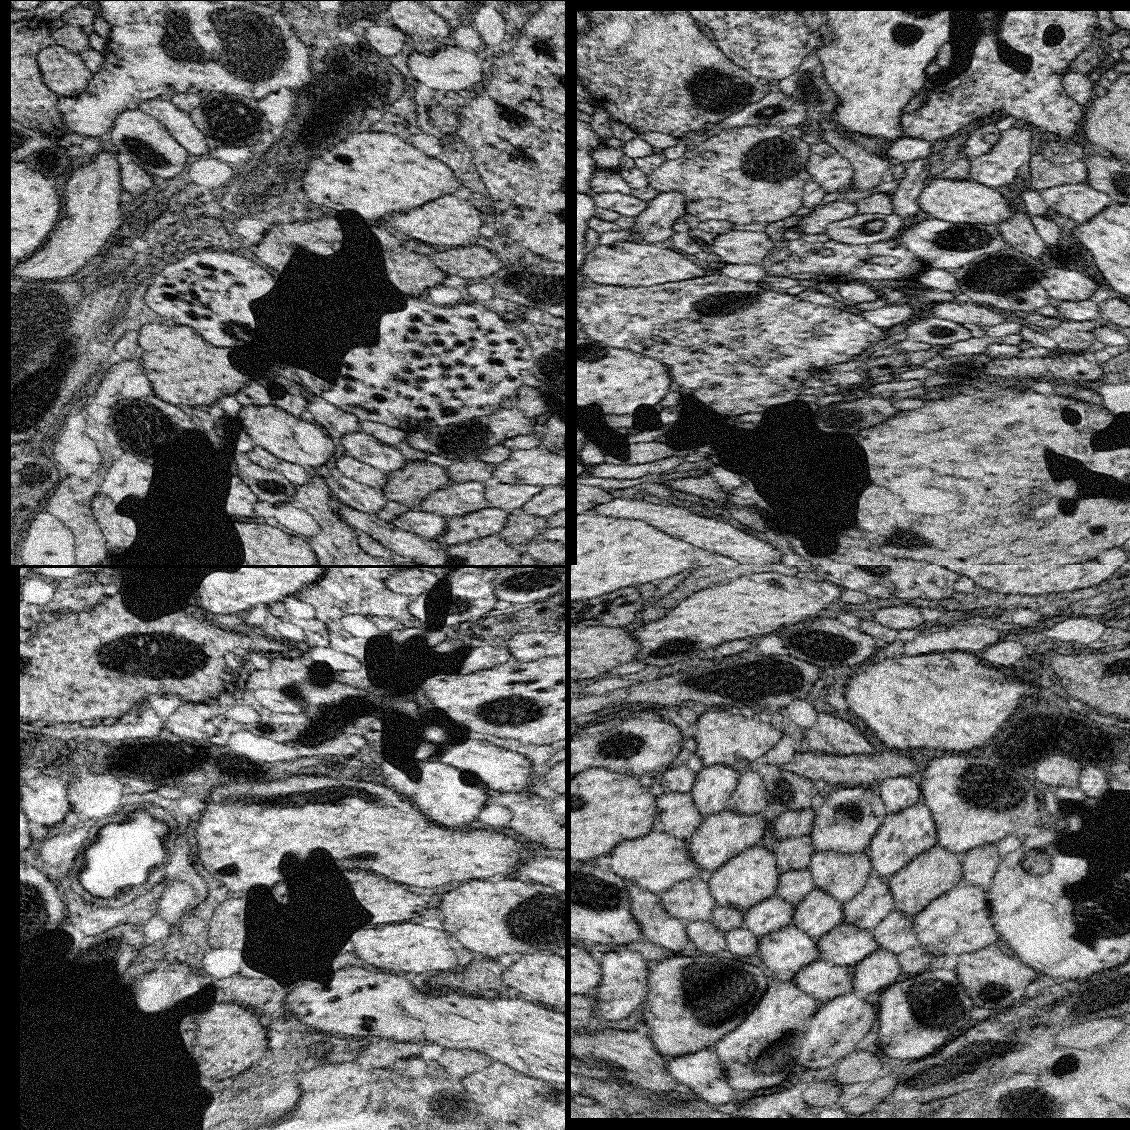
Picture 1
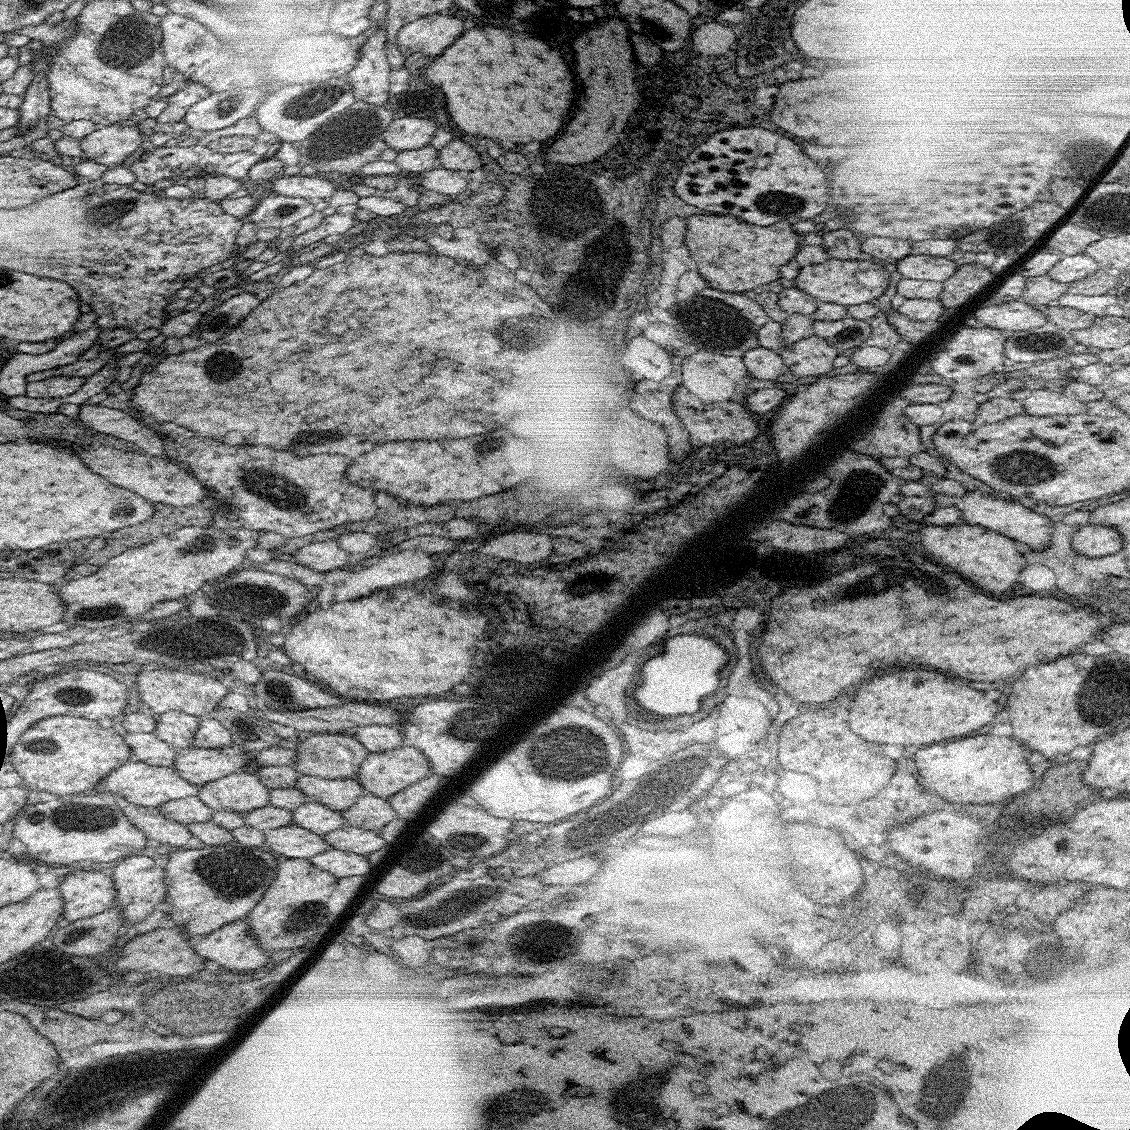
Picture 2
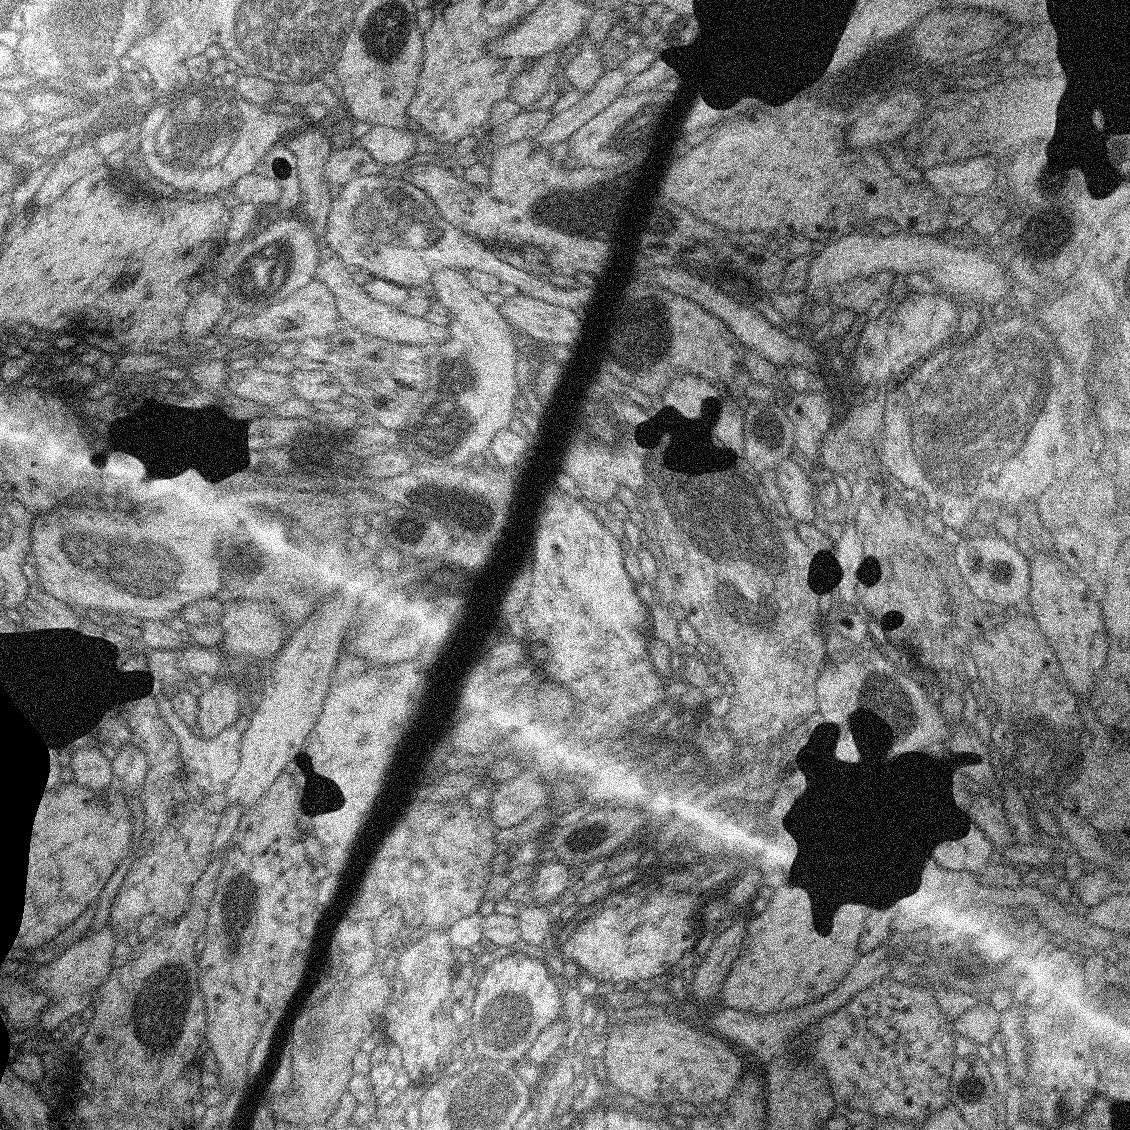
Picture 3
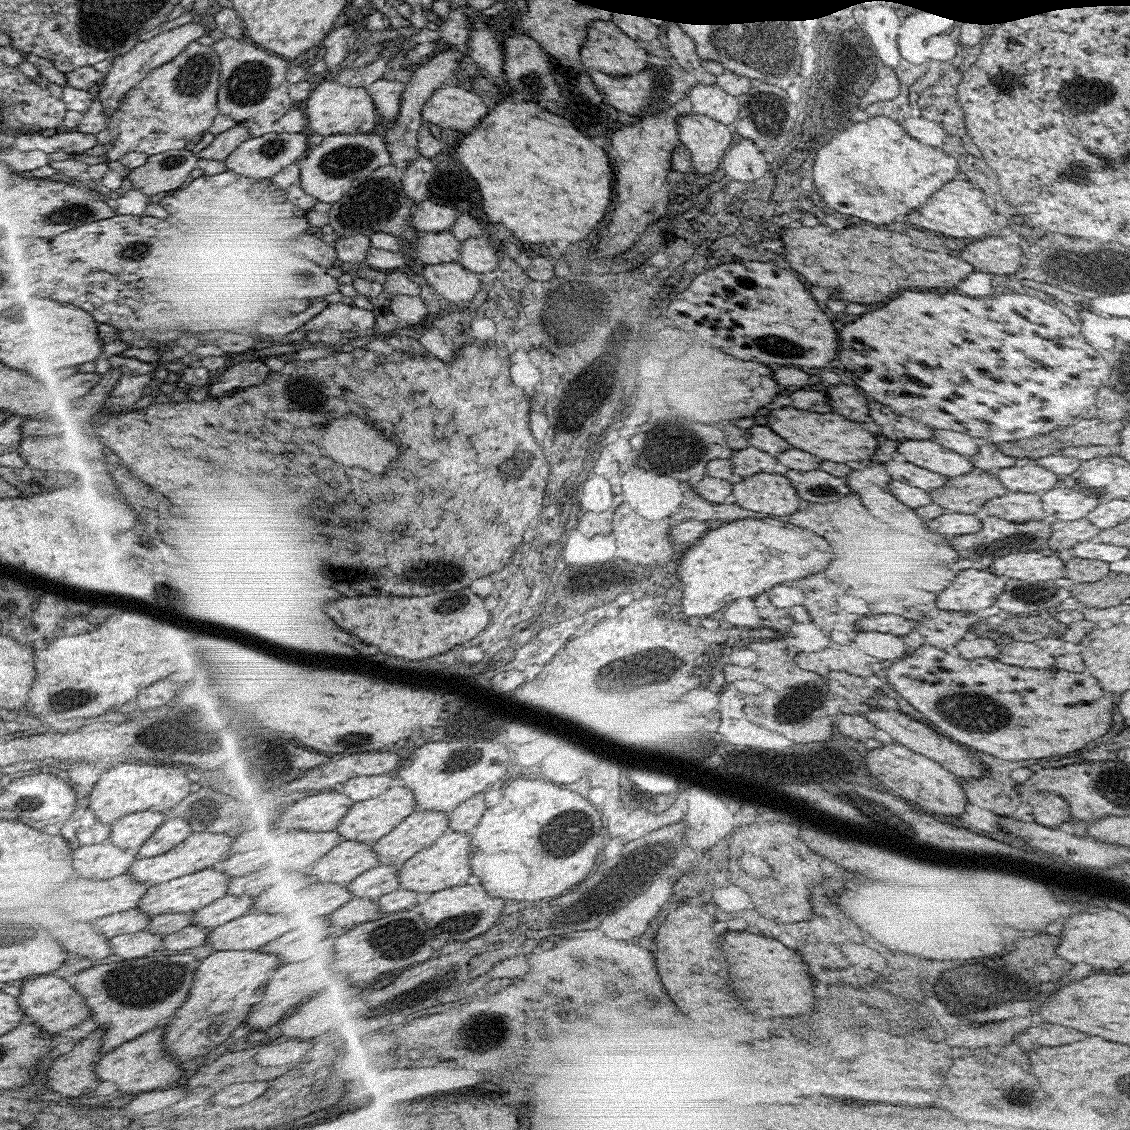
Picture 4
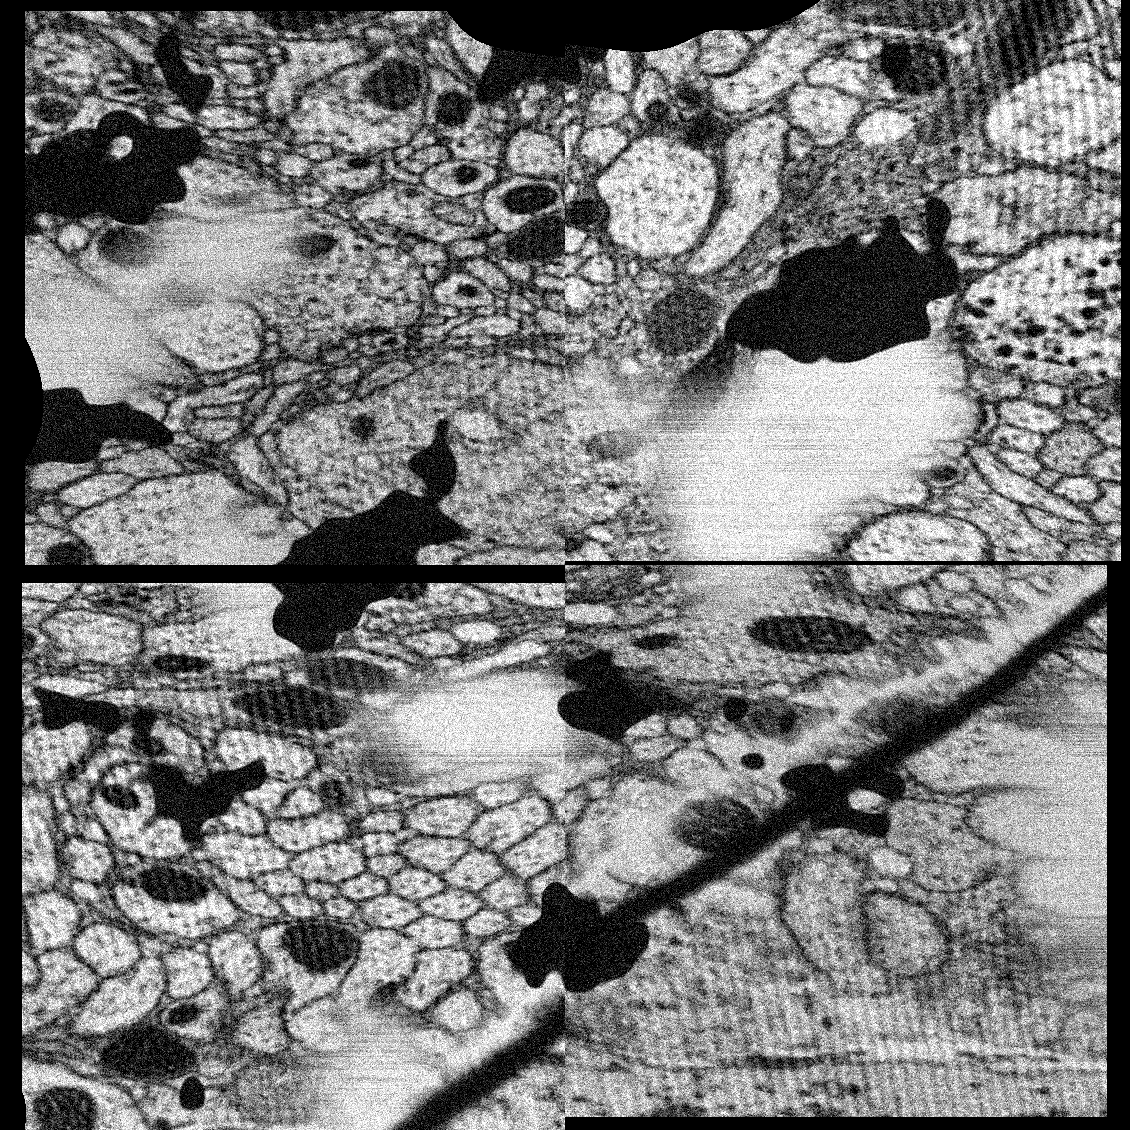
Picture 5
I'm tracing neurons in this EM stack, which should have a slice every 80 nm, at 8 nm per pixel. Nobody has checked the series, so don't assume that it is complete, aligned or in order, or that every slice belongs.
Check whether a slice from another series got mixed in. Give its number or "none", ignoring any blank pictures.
3

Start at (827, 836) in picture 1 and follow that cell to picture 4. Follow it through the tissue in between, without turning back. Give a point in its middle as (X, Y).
(323, 811)

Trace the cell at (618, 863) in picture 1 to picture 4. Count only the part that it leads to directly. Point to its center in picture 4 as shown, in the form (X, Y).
(88, 901)

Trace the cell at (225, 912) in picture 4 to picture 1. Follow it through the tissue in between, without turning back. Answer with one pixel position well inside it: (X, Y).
(769, 917)

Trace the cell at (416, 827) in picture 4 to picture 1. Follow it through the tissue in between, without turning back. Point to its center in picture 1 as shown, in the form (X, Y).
(914, 889)

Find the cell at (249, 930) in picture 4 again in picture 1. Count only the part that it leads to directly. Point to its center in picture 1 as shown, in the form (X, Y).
(788, 948)

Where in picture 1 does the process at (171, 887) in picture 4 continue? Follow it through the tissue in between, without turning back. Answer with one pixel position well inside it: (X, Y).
(752, 877)

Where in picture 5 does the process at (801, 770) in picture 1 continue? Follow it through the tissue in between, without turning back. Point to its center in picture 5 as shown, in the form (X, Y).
(449, 784)

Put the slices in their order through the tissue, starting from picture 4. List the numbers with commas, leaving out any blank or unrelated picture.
4, 5, 2, 1

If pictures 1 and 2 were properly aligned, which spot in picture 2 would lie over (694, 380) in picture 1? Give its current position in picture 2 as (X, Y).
(95, 304)

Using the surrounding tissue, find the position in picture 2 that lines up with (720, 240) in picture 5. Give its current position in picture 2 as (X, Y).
(590, 125)

